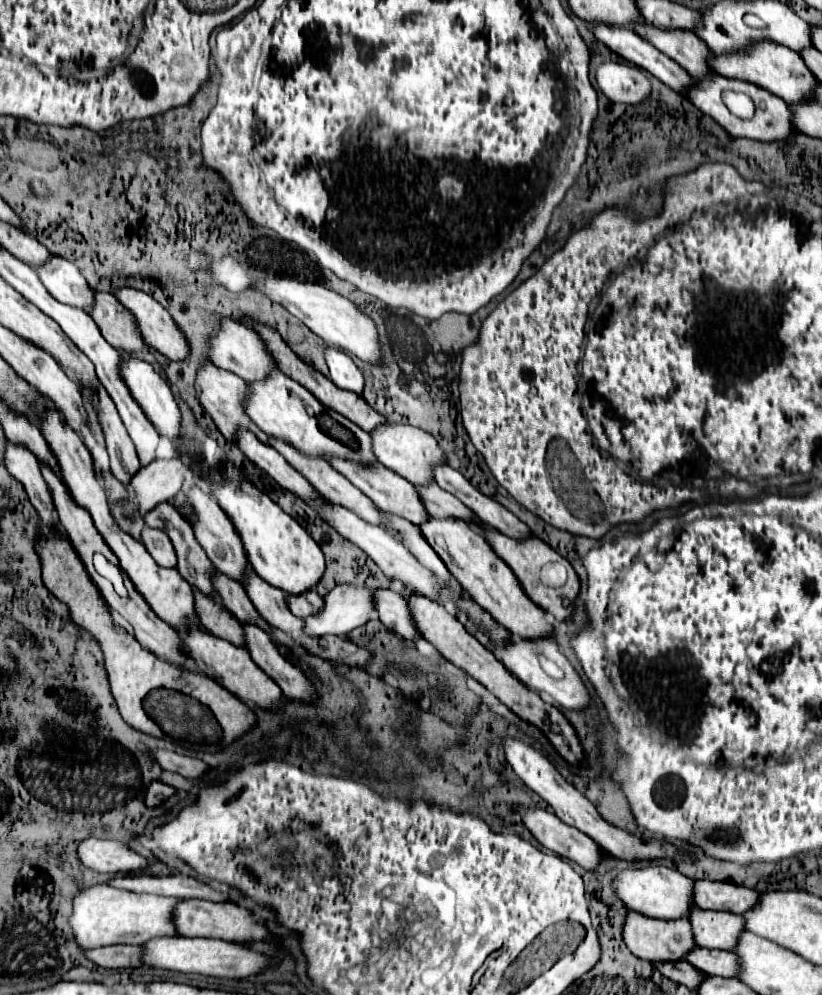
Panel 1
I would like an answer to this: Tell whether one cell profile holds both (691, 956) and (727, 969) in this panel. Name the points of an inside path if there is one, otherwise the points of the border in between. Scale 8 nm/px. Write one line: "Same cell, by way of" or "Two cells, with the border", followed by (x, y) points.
Same cell, by way of (710, 962)

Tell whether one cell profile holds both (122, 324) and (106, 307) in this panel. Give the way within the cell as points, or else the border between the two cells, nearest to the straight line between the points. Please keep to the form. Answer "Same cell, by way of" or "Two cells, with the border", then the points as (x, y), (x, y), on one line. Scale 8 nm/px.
Same cell, by way of (117, 324), (112, 315)

